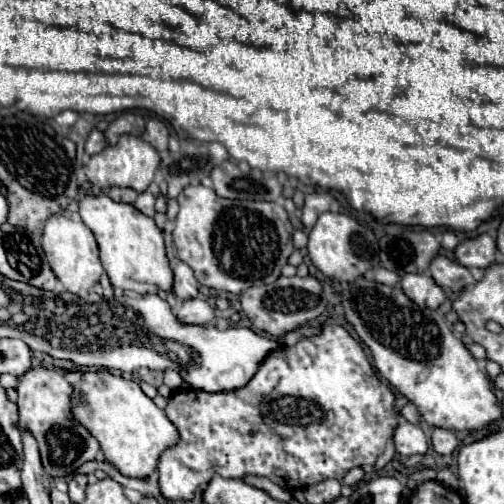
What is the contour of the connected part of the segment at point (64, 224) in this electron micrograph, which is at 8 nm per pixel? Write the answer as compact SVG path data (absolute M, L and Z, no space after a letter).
M51 215L51 219L47 219L43 229L43 249L53 273L71 293L91 289L103 275L99 245L95 241L95 235L83 221L73 221L65 215Z

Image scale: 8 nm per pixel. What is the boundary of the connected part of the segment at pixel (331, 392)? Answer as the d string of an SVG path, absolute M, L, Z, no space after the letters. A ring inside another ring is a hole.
M321 325L321 333L317 333L317 335L311 335L311 337L303 337L303 339L299 339L299 343L295 343L295 345L293 345L293 347L285 347L285 345L283 345L283 347L279 347L279 349L277 349L277 351L273 351L273 353L271 353L271 355L267 355L267 359L265 359L265 361L263 361L263 363L261 363L261 367L259 367L259 371L257 371L257 373L255 373L255 375L253 375L253 379L251 379L251 381L249 381L249 383L247 383L247 385L245 385L245 387L241 387L241 389L235 389L235 391L227 391L227 393L205 393L205 391L201 391L201 389L177 389L177 391L175 391L175 393L173 393L173 395L171 395L171 397L169 397L169 403L167 403L167 407L165 407L165 413L167 413L167 417L169 417L169 421L171 421L171 423L173 423L173 425L175 425L175 427L177 427L177 431L179 431L179 441L177 441L177 443L175 443L175 445L173 445L173 447L169 447L169 449L167 449L167 451L163 451L163 455L161 455L161 459L159 459L159 467L157 467L157 469L159 469L159 485L161 485L161 493L163 493L163 497L167 497L167 499L171 499L171 501L177 501L177 499L193 499L193 495L195 495L195 491L197 491L197 489L199 489L199 487L201 487L201 485L207 485L207 483L209 483L209 479L211 479L211 477L213 477L213 475L215 475L215 473L221 473L221 477L245 477L245 473L243 473L243 471L229 471L229 469L245 469L245 471L247 471L247 475L263 475L263 477L267 477L267 479L271 479L271 481L273 481L273 483L277 483L277 485L281 485L281 487L283 487L283 489L289 489L289 491L293 491L293 489L305 489L305 487L311 487L311 485L315 485L315 483L321 483L321 481L325 481L325 479L337 479L337 481L341 481L341 479L343 479L343 477L345 477L345 475L347 475L347 471L349 471L349 469L353 469L353 467L361 467L361 465L371 465L371 463L375 463L375 461L377 461L377 457L379 457L379 455L381 455L381 453L383 453L383 451L385 451L385 445L387 445L387 439L389 439L389 437L391 437L391 435L393 435L393 429L395 429L395 427L397 427L397 415L395 415L395 413L393 413L393 401L395 401L395 395L393 395L393 393L391 393L391 389L389 389L389 387L387 387L387 385L383 385L383 383L381 383L381 381L379 381L379 377L377 377L377 375L375 375L375 371L373 371L373 367L371 367L371 365L369 365L369 361L367 361L367 357L365 357L365 351L363 351L363 347L361 347L361 345L359 345L359 343L357 343L357 341L355 341L355 339L353 339L353 337L351 337L351 335L349 335L349 333L347 333L347 331L345 331L345 329L343 329L343 327L327 327L327 325ZM263 395L267 395L267 397L265 397L265 405L263 405L263 417L261 417L261 411L259 411L259 405L261 405L261 399L263 399Z

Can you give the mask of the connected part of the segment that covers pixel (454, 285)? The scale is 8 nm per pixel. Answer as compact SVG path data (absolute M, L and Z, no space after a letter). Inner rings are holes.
M437 255L429 265L431 277L443 287L451 291L461 291L467 285L473 285L475 279L469 273L467 267L459 265L455 259L449 259L445 255Z

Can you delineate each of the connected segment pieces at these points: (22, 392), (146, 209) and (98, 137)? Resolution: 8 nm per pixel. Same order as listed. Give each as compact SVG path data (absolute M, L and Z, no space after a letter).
M35 367L27 371L25 375L17 377L17 405L19 405L19 429L29 429L41 451L41 461L45 471L51 477L67 477L73 475L85 461L95 459L99 451L97 439L73 419L71 415L71 383L65 381L65 377L59 371Z
M149 191L139 193L139 197L137 197L137 201L133 205L135 205L135 209L139 209L141 213L145 213L149 217L155 215L155 197Z
M93 129L93 131L89 133L89 139L87 139L87 145L85 145L85 151L87 151L87 155L95 155L95 153L99 153L105 145L107 145L107 143L105 143L103 133L101 133L99 129Z

